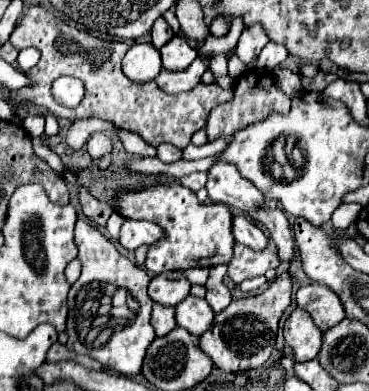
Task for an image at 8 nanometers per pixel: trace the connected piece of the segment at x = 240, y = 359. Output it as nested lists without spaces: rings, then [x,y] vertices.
[[[287,272],[277,276],[269,288],[259,296],[233,300],[223,312],[215,314],[211,328],[199,338],[201,350],[223,372],[243,372],[259,368],[267,362],[277,336],[277,322],[291,302],[291,278]]]

